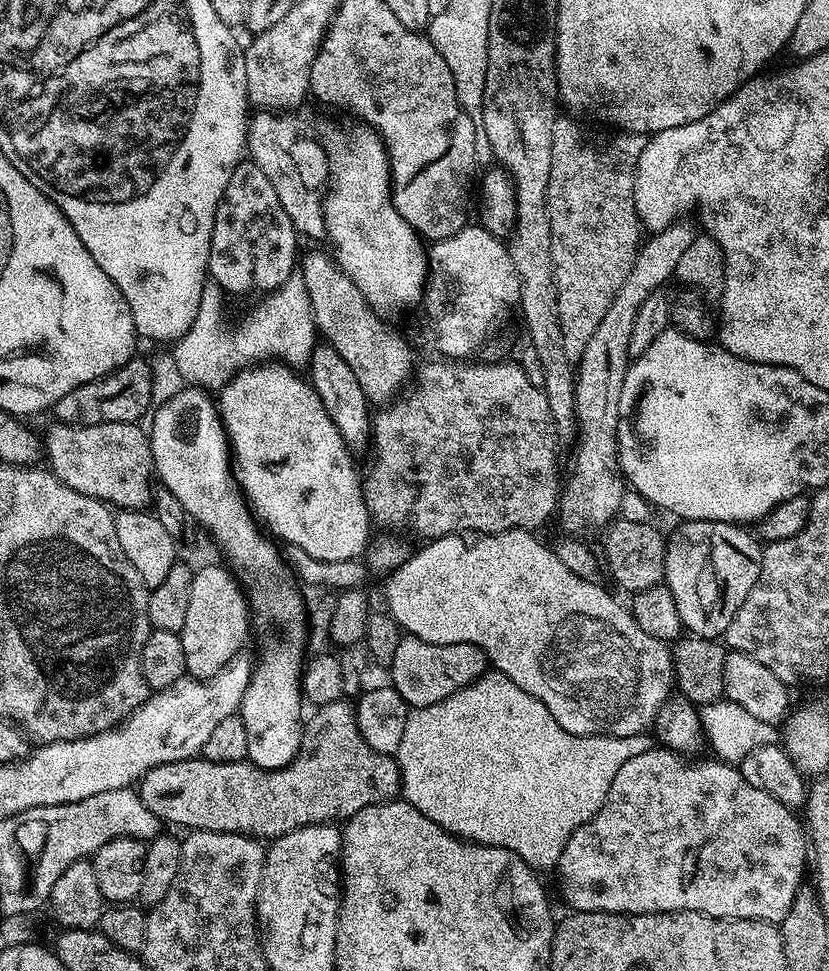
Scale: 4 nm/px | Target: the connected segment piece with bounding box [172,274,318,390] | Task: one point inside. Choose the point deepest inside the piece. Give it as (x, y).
(281, 329)

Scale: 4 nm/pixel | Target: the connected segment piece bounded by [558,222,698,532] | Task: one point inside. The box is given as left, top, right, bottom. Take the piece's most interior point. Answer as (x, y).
(592, 494)

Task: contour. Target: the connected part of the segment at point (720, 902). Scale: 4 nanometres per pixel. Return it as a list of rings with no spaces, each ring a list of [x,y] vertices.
[[[653,746],[647,748],[642,754],[630,758],[630,762],[626,762],[622,766],[622,770],[618,770],[618,778],[614,778],[614,782],[610,786],[610,794],[606,798],[606,802],[598,810],[598,814],[594,814],[594,818],[590,818],[590,822],[586,822],[578,828],[570,836],[570,842],[566,842],[566,850],[562,850],[562,858],[558,865],[558,873],[560,872],[560,888],[564,891],[564,900],[569,904],[569,909],[578,912],[625,912],[626,914],[646,914],[647,912],[701,912],[707,916],[714,918],[722,918],[723,920],[764,920],[768,924],[779,925],[781,920],[786,918],[786,914],[790,914],[790,906],[794,902],[794,898],[798,894],[800,885],[805,883],[804,876],[804,859],[809,859],[810,844],[806,839],[806,828],[795,811],[786,806],[782,806],[782,802],[778,802],[778,798],[774,798],[770,794],[766,794],[766,790],[758,790],[758,786],[750,786],[750,782],[746,782],[746,778],[742,778],[739,767],[726,764],[722,760],[709,758],[709,760],[696,760],[685,758],[679,752],[673,752],[671,748],[663,746]]]

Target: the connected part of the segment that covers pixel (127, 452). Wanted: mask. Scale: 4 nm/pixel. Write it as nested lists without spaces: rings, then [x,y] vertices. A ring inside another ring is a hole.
[[[59,422],[53,423],[53,428],[49,430],[45,436],[42,436],[42,452],[46,457],[48,456],[47,467],[50,469],[52,475],[57,476],[63,484],[70,486],[70,490],[78,490],[78,494],[86,494],[95,500],[102,500],[105,504],[111,506],[116,510],[144,510],[151,505],[152,494],[154,491],[154,469],[152,467],[152,441],[149,433],[140,429],[139,423],[127,424],[126,422],[106,422],[105,424],[61,424]]]

